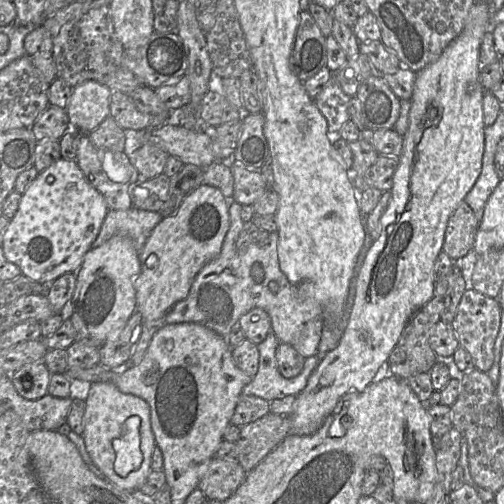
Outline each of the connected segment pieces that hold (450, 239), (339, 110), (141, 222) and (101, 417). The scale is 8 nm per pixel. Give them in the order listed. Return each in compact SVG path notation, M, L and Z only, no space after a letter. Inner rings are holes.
M461 202L449 218L445 231L443 250L453 259L459 260L474 249L480 225L471 207Z
M337 72L323 86L313 99L328 123L329 132L339 132L342 125L350 118L348 96L337 81Z
M132 207L127 210L109 209L101 230L92 244L98 247L118 232L127 232L140 251L152 230L161 221L162 213Z
M94 382L86 399L84 431L82 434L93 463L118 488L129 492L139 491L152 472L152 455L157 447L151 425L151 408L142 397L121 392L111 382Z

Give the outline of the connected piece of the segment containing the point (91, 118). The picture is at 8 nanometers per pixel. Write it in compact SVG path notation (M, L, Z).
M98 81L77 85L66 107L72 129L90 133L110 116L111 89Z

